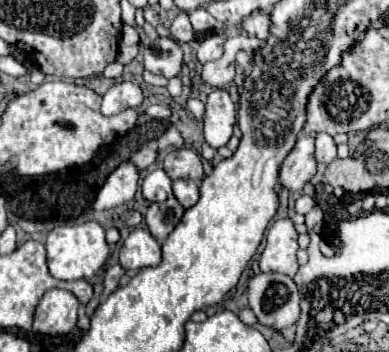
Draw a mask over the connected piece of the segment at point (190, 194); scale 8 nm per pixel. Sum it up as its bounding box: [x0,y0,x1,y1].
[174,180,198,208]

